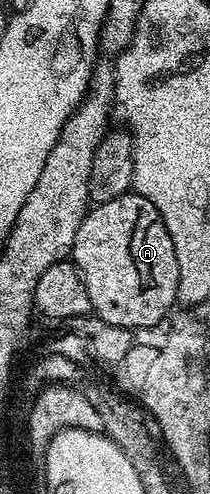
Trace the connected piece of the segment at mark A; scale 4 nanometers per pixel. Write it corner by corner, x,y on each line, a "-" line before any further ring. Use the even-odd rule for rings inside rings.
130,191
110,201
94,204
85,214
79,235
75,235
71,260
87,287
90,310
115,327
130,331
149,329
161,320
164,322
170,316
169,308
178,304
179,259
175,259
171,235
167,235
159,211
155,211
155,207
138,193

